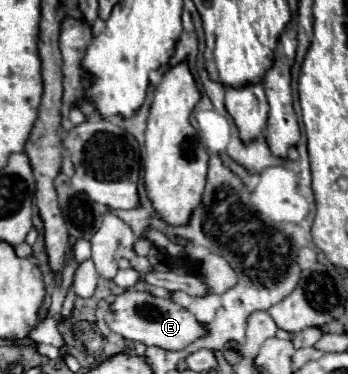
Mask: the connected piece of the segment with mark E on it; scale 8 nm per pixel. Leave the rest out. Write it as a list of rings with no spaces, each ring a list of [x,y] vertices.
[[[127,290],[119,294],[117,300],[109,306],[105,322],[111,328],[111,332],[121,334],[127,340],[139,340],[145,346],[157,346],[169,352],[183,350],[185,346],[193,344],[197,338],[203,338],[207,334],[207,328],[187,308],[175,304],[169,298],[157,298],[149,292],[137,290]]]

